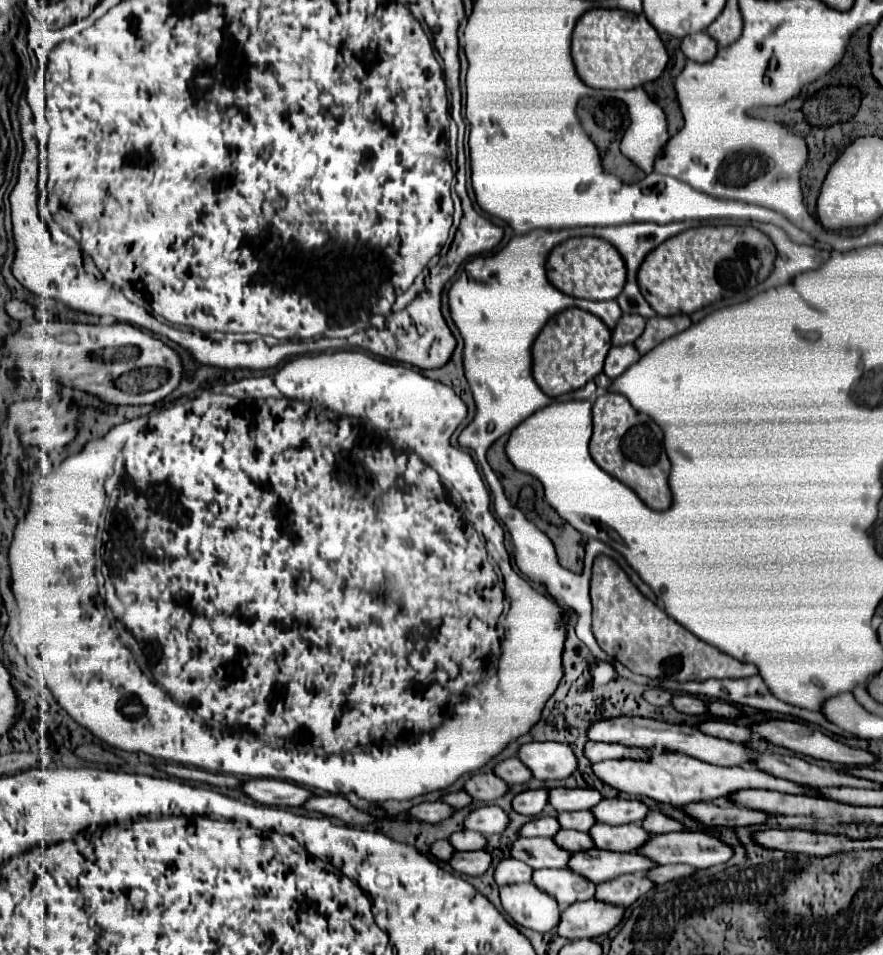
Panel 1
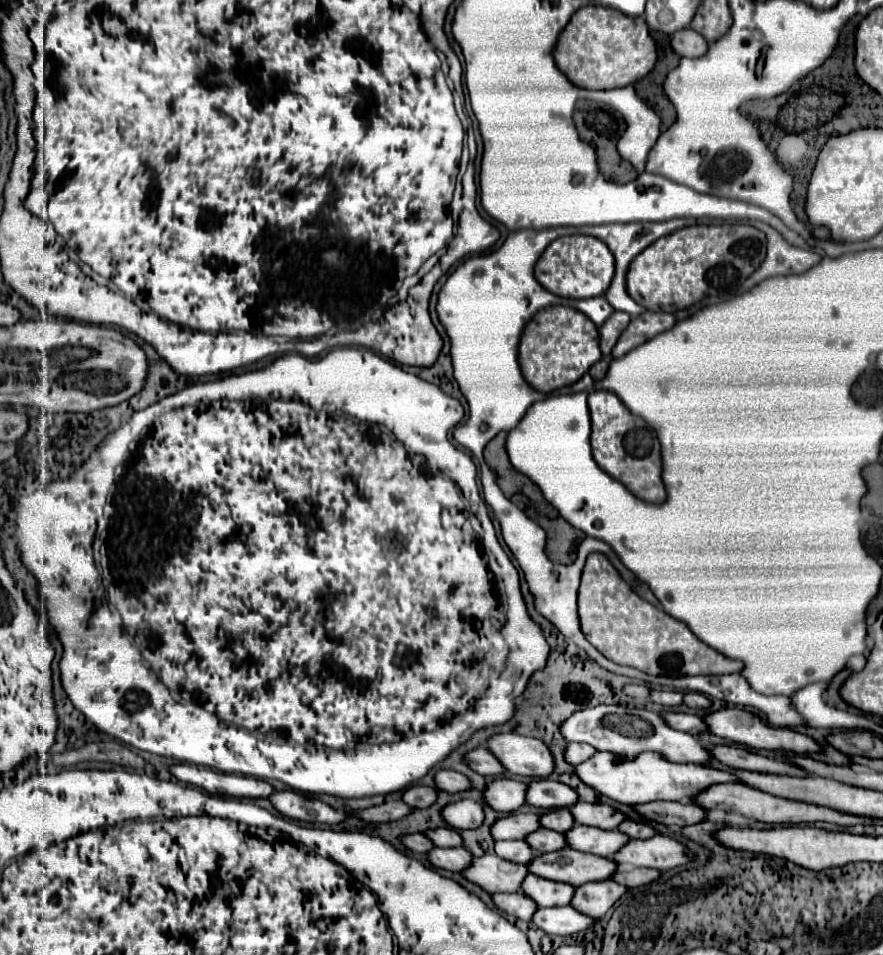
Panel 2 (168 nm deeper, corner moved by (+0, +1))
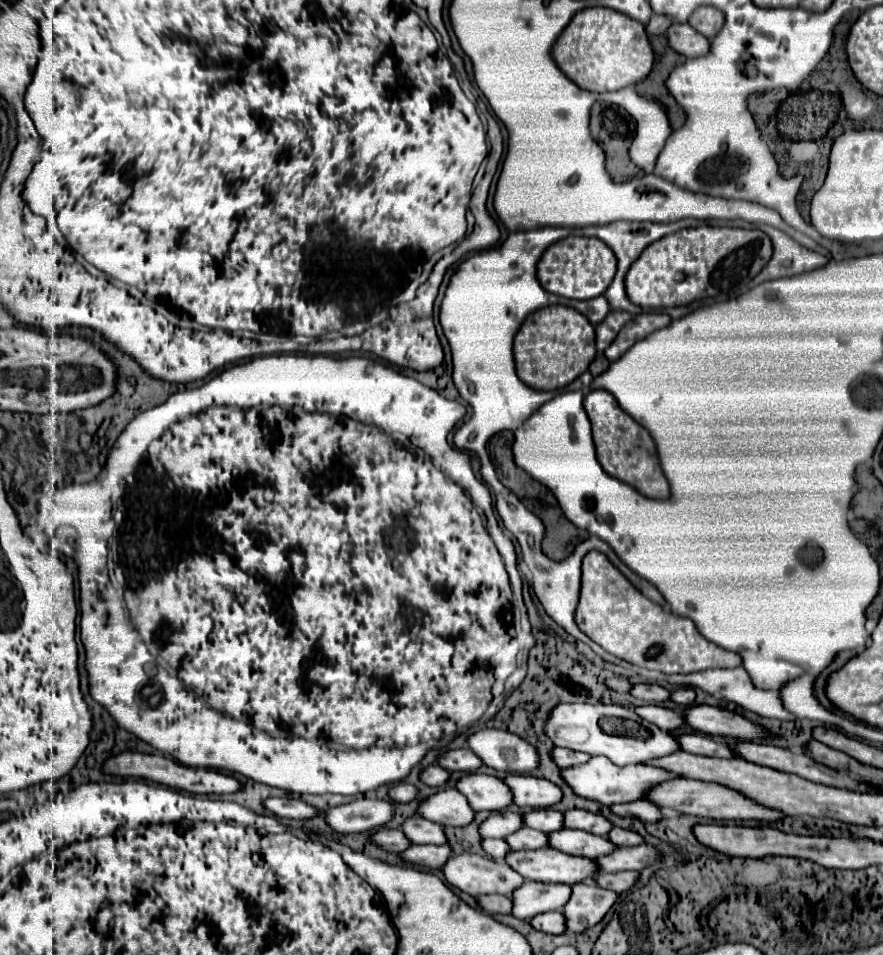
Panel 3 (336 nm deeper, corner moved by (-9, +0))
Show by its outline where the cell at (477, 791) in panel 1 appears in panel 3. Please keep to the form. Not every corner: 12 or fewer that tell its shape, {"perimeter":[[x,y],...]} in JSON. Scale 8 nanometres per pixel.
{"perimeter":[[428,766],[420,778],[428,786],[444,786],[450,772]]}

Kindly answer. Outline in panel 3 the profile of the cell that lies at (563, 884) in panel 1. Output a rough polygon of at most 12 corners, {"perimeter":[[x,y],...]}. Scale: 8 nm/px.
{"perimeter":[[526,880],[512,894],[512,914],[530,920],[562,910],[572,888]]}

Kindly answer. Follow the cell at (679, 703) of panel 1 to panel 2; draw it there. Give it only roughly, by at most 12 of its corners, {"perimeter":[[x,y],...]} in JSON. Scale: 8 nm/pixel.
{"perimeter":[[651,691],[649,699],[665,707],[681,705],[679,691]]}

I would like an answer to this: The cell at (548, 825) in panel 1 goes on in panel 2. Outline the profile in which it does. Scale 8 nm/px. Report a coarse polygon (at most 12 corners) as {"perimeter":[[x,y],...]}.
{"perimeter":[[513,811],[491,825],[493,839],[525,839],[539,815]]}

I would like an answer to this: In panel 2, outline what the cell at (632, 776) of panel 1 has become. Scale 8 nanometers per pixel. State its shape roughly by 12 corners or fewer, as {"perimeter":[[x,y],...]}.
{"perimeter":[[595,753],[575,775],[599,795],[635,805],[647,797],[683,803],[725,771],[659,755],[611,763]]}

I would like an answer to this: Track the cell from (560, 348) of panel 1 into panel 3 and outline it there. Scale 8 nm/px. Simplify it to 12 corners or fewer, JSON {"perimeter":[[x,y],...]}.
{"perimeter":[[568,306],[532,312],[516,372],[558,390],[588,370],[596,330]]}

